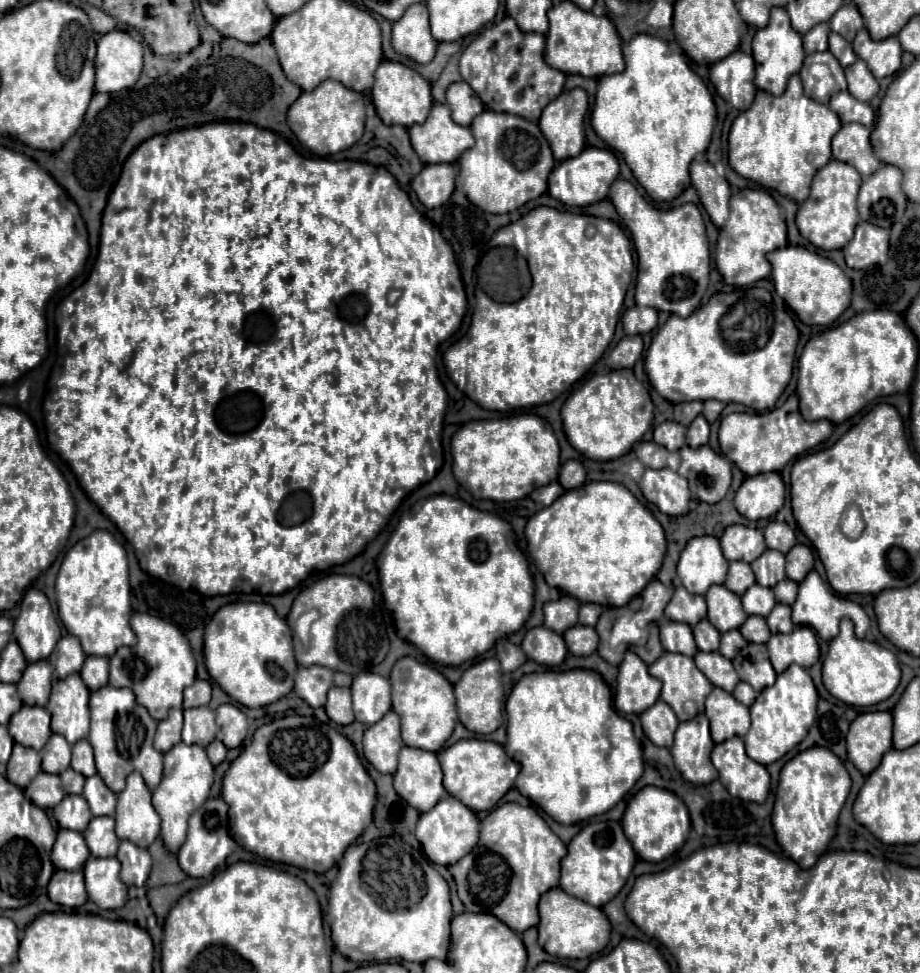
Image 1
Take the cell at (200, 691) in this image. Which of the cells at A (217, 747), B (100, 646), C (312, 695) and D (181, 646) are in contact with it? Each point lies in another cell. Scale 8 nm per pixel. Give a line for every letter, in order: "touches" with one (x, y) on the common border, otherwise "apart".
A: apart
B: apart
C: apart
D: touches (184, 690)

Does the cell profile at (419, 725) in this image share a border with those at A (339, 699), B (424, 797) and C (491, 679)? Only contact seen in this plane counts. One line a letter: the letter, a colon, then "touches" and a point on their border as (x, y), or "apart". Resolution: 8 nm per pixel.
A: apart
B: touches (419, 748)
C: touches (455, 702)

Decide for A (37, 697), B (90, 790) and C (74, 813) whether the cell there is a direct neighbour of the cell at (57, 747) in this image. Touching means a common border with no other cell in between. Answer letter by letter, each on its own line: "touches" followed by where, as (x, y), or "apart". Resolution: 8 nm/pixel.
A: apart
B: apart
C: apart

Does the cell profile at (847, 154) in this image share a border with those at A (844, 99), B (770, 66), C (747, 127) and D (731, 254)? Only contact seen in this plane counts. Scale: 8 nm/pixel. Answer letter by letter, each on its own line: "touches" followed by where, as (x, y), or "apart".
A: touches (857, 122)
B: apart
C: touches (831, 141)
D: apart

